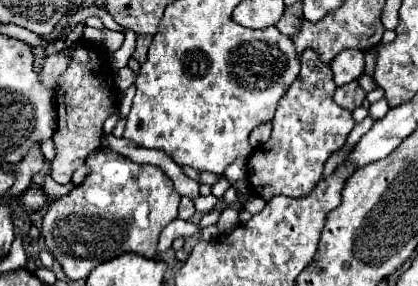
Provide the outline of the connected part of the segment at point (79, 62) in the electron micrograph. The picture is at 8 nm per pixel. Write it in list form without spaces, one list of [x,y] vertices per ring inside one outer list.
[[[80,40],[72,46],[70,64],[58,78],[56,108],[58,108],[58,128],[56,134],[52,136],[56,156],[50,162],[52,168],[50,176],[58,184],[70,184],[76,168],[80,168],[88,158],[88,154],[98,148],[104,120],[118,110],[114,72],[106,50],[90,44],[88,40]]]

